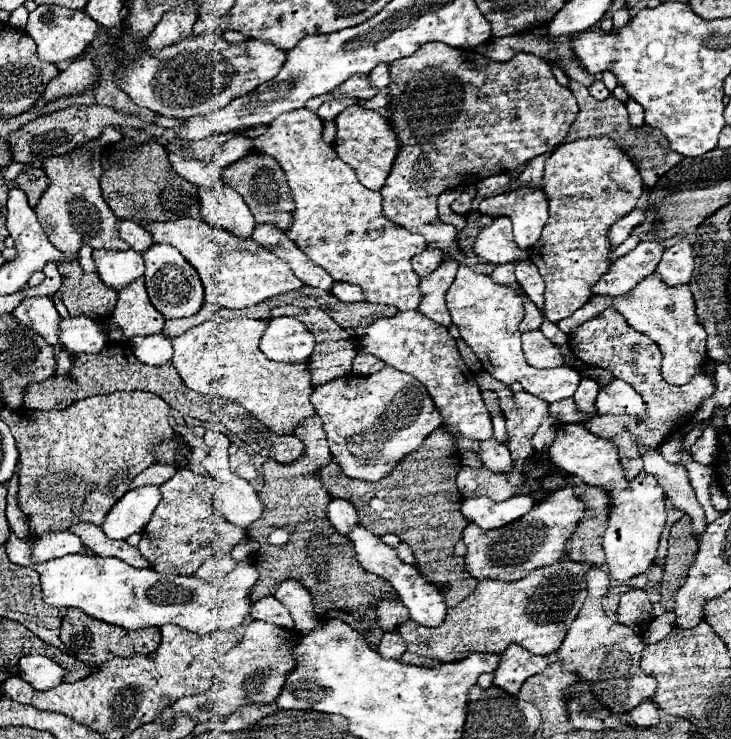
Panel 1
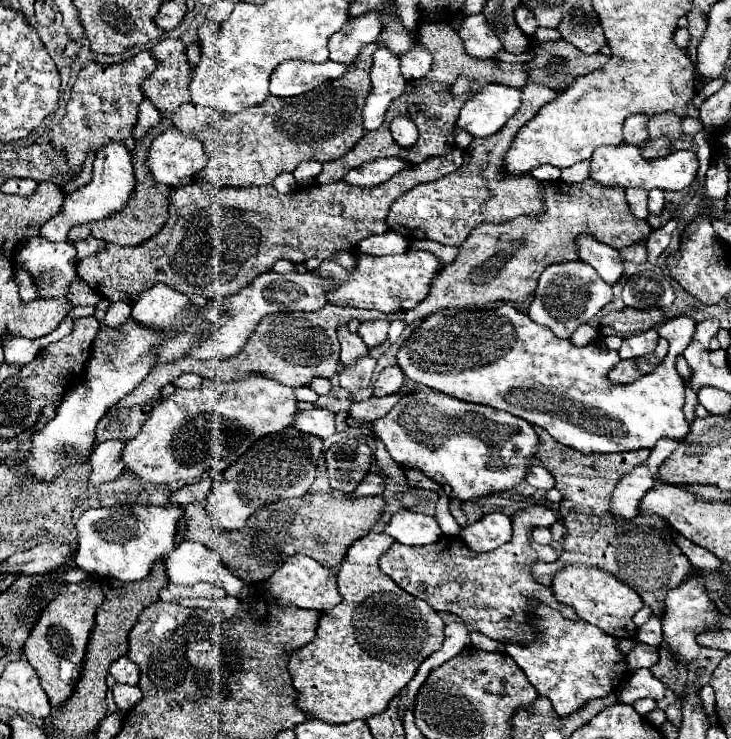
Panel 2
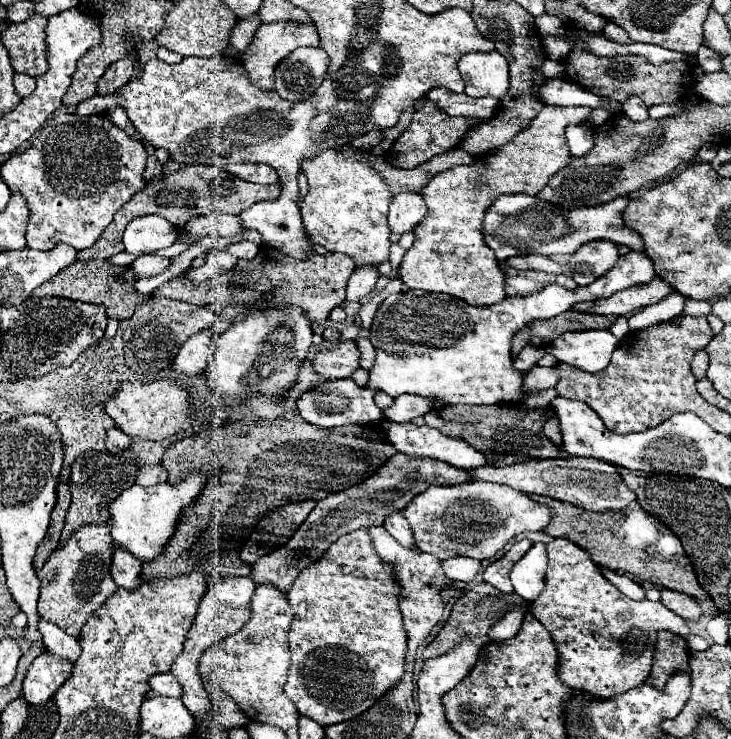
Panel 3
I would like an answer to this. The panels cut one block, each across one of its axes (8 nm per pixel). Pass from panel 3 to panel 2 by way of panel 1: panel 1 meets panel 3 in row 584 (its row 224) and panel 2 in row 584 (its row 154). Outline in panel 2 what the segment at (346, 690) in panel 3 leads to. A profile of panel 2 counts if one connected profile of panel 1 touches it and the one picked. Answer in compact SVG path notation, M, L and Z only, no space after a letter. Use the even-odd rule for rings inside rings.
M298 554L298 556L288 558L288 562L284 562L284 566L280 570L276 570L276 574L270 576L268 590L284 606L292 604L298 608L314 608L314 610L322 612L322 610L332 608L342 602L336 578L338 578L338 568L326 568L326 566L318 564L314 558Z

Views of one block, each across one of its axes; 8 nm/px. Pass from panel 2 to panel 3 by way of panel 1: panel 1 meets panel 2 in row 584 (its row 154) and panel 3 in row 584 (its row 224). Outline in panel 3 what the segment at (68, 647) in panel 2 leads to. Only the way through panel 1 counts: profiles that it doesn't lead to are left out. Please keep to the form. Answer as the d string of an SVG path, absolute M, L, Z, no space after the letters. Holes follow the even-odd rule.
M92 524L74 530L72 538L48 558L42 570L38 570L38 578L42 582L38 614L66 630L70 636L78 638L84 622L92 616L92 612L118 590L110 576L112 550L116 548L118 544L110 536L110 524Z

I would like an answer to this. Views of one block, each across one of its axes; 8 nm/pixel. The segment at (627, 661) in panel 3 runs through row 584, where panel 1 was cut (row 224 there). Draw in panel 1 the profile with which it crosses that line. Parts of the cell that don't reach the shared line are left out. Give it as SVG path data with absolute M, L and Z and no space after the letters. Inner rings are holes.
M582 138L562 144L550 154L544 168L544 194L548 198L548 222L528 254L546 282L546 318L560 322L592 298L592 286L610 270L608 230L634 210L642 196L642 178L616 142L610 138ZM598 174L616 178L596 178ZM608 180L622 180L622 184Z

